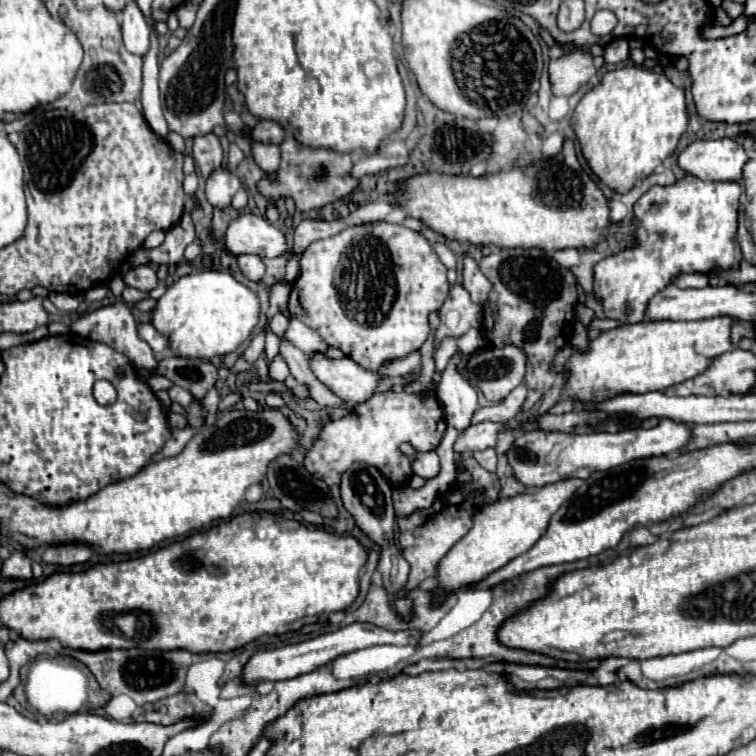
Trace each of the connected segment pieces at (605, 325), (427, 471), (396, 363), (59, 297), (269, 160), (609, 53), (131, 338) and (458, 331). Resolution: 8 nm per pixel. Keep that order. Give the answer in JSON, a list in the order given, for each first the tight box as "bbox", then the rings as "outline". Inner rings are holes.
[{"bbox":[588,320,622,338],"outline":[[[594,320],[594,322],[588,326],[590,338],[598,336],[598,334],[604,332],[604,330],[610,330],[610,328],[614,328],[614,326],[620,326],[620,324],[622,324],[622,322],[614,322],[614,320]]]},{"bbox":[402,442,440,480],"outline":[[[406,442],[402,444],[402,454],[406,454],[406,458],[410,458],[412,464],[412,472],[422,476],[424,480],[434,478],[440,472],[440,464],[438,464],[438,454],[434,450],[426,452],[426,454],[418,454],[418,450],[414,450],[412,446],[406,446]]]},{"bbox":[378,352,420,376],"outline":[[[412,352],[406,358],[386,362],[384,366],[378,368],[378,374],[380,376],[406,376],[406,374],[418,370],[418,368],[420,368],[420,354]]]},{"bbox":[48,292,79,313],"outline":[[[52,292],[49,294],[48,298],[58,309],[66,313],[75,312],[79,307],[77,297],[70,294]]]},{"bbox":[252,141,280,174],"outline":[[[252,141],[252,156],[254,162],[266,172],[266,174],[274,174],[278,164],[280,164],[280,148],[274,144],[263,144]]]},{"bbox":[604,38,630,64],"outline":[[[614,38],[605,46],[604,61],[609,64],[618,64],[629,58],[630,49],[628,40],[618,40]]]},{"bbox":[70,302,158,370],"outline":[[[116,302],[116,304],[110,304],[110,306],[102,306],[98,310],[94,310],[94,312],[82,314],[76,322],[72,322],[70,328],[72,328],[72,332],[76,332],[76,334],[80,334],[80,336],[84,336],[88,340],[104,342],[110,348],[126,354],[136,368],[154,370],[158,366],[158,360],[156,360],[156,354],[152,352],[152,348],[138,336],[138,320],[134,318],[132,308],[128,304],[124,304],[124,302]]]},{"bbox":[435,282,482,348],"outline":[[[454,282],[444,306],[440,308],[440,326],[435,335],[435,347],[439,348],[445,337],[462,336],[470,328],[480,326],[482,326],[482,308],[470,300],[470,292],[460,282]]]}]

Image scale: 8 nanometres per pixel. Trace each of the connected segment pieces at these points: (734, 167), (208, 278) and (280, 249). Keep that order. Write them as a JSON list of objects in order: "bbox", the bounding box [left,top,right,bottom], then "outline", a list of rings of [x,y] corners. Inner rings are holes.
[{"bbox":[678,140,748,180],"outline":[[[696,140],[678,154],[678,166],[702,180],[740,180],[748,156],[744,148],[730,140]]]},{"bbox":[152,270,260,358],"outline":[[[202,270],[178,278],[158,300],[156,310],[152,314],[152,326],[164,336],[170,336],[170,348],[178,356],[186,358],[212,358],[238,350],[240,344],[250,340],[250,336],[258,326],[258,320],[260,320],[258,296],[248,286],[238,282],[228,270]]]},{"bbox":[226,214,286,258],"outline":[[[240,214],[226,228],[226,250],[230,254],[256,254],[276,258],[286,252],[284,232],[256,214]]]}]

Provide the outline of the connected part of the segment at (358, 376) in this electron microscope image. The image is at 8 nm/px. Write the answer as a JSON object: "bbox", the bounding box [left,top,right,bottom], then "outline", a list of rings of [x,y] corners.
{"bbox":[310,352,378,404],"outline":[[[316,352],[310,358],[310,370],[312,374],[328,386],[334,394],[338,394],[342,400],[348,400],[352,404],[364,402],[374,394],[378,376],[370,370],[360,368],[350,358],[332,360],[324,354]]]}

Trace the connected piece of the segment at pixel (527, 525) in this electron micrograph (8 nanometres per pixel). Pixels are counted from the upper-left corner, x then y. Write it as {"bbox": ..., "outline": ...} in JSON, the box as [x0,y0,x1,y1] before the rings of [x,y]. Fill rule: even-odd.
{"bbox":[438,480,582,592],"outline":[[[560,480],[544,486],[540,492],[500,498],[494,504],[482,506],[474,516],[472,530],[464,538],[460,538],[450,548],[446,558],[442,558],[442,562],[438,564],[438,582],[442,582],[446,590],[458,592],[460,588],[482,582],[492,572],[506,566],[512,558],[530,550],[536,544],[536,540],[544,534],[550,516],[578,490],[578,486],[582,486],[582,480]]]}

